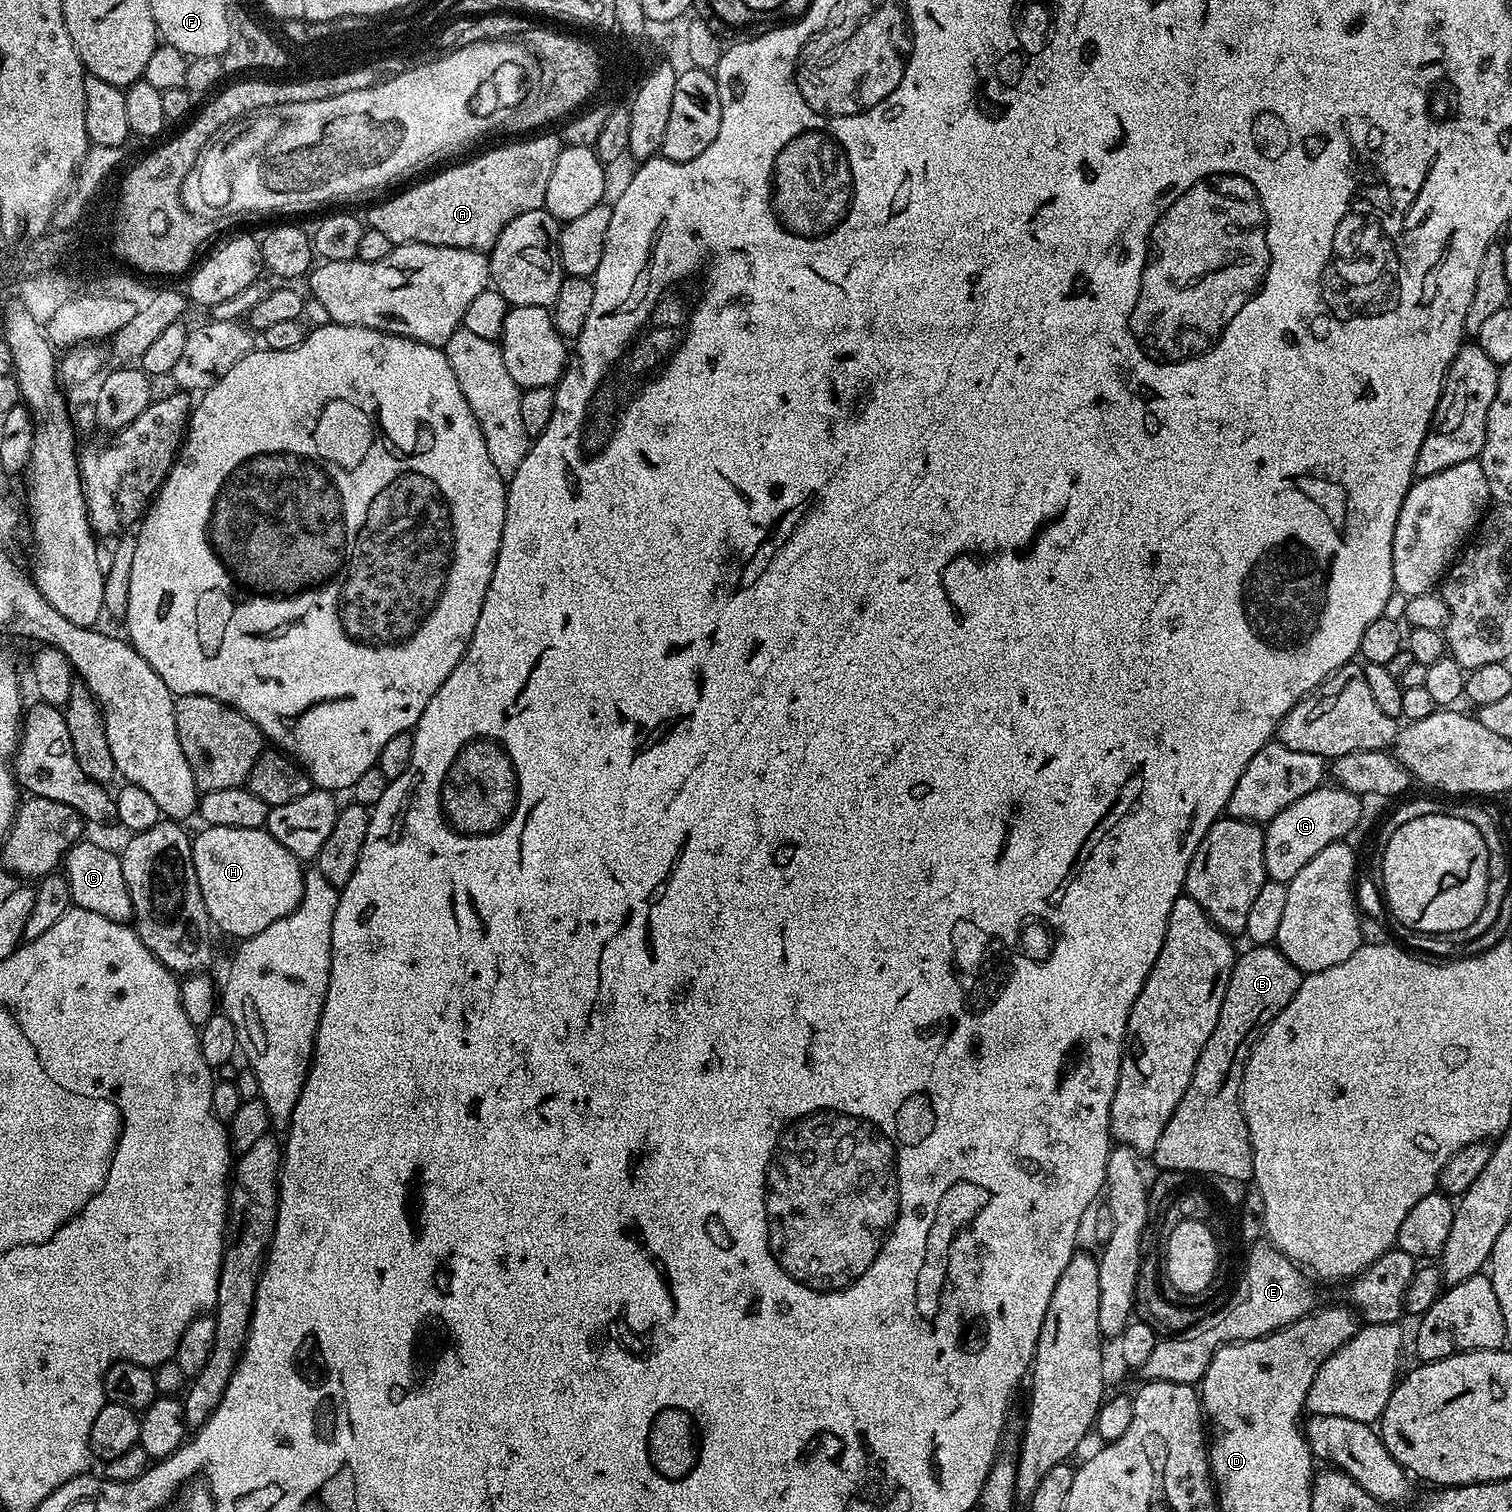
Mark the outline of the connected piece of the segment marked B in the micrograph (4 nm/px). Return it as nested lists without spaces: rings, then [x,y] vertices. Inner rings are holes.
[[[1252,946],[1249,949],[1249,952],[1241,951],[1236,957],[1214,1034],[1206,1038],[1206,1046],[1202,1046],[1202,1054],[1198,1054],[1194,1074],[1190,1078],[1190,1086],[1186,1086],[1182,1102],[1178,1102],[1174,1114],[1170,1114],[1170,1122],[1166,1122],[1162,1138],[1158,1138],[1158,1146],[1150,1154],[1150,1160],[1157,1164],[1157,1169],[1181,1174],[1201,1172],[1204,1176],[1221,1180],[1252,1180],[1254,1154],[1246,1118],[1240,1108],[1240,1083],[1244,1081],[1244,1067],[1248,1055],[1252,1053],[1252,1045],[1260,1039],[1269,1022],[1290,1002],[1290,998],[1294,998],[1302,973],[1275,946]]]

